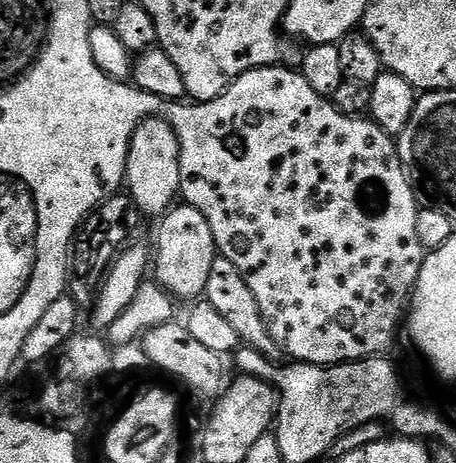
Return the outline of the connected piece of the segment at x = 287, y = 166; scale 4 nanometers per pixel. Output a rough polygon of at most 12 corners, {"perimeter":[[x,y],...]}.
{"perimeter":[[290,66],[182,106],[218,255],[303,364],[389,353],[395,137]]}

